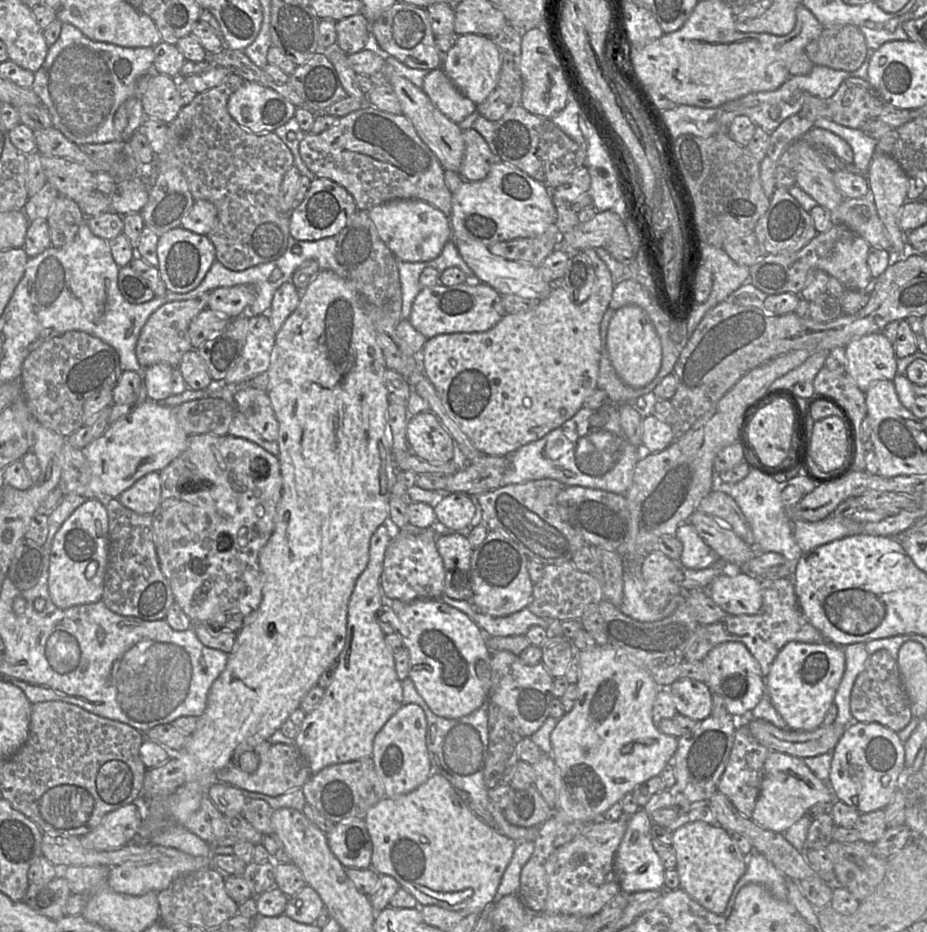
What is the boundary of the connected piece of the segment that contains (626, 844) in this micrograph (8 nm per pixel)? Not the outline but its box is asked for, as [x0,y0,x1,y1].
[614,810,664,894]

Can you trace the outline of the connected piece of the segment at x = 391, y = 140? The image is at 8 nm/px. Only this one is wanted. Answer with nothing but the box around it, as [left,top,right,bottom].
[299,104,452,217]

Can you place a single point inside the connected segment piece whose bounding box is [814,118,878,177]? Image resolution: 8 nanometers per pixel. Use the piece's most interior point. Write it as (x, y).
(864, 147)

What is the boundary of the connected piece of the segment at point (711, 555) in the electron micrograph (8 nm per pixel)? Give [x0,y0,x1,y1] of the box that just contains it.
[675,522,720,569]

